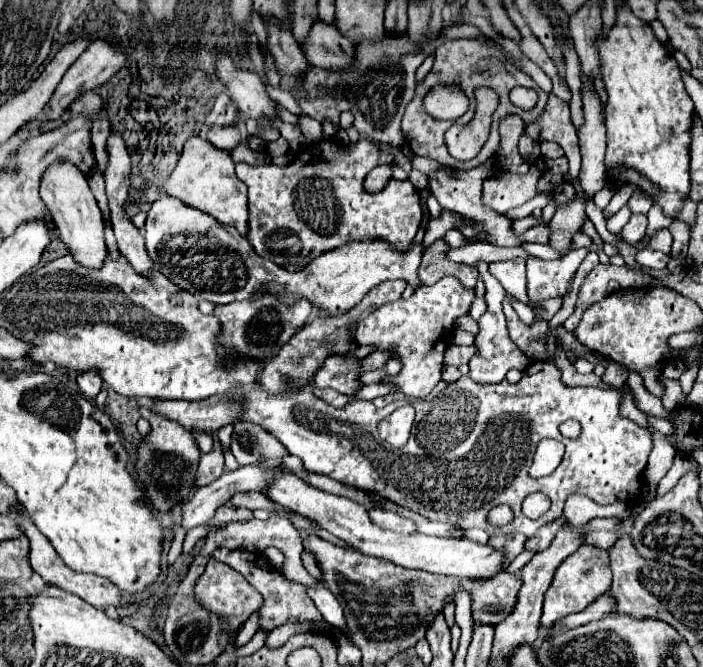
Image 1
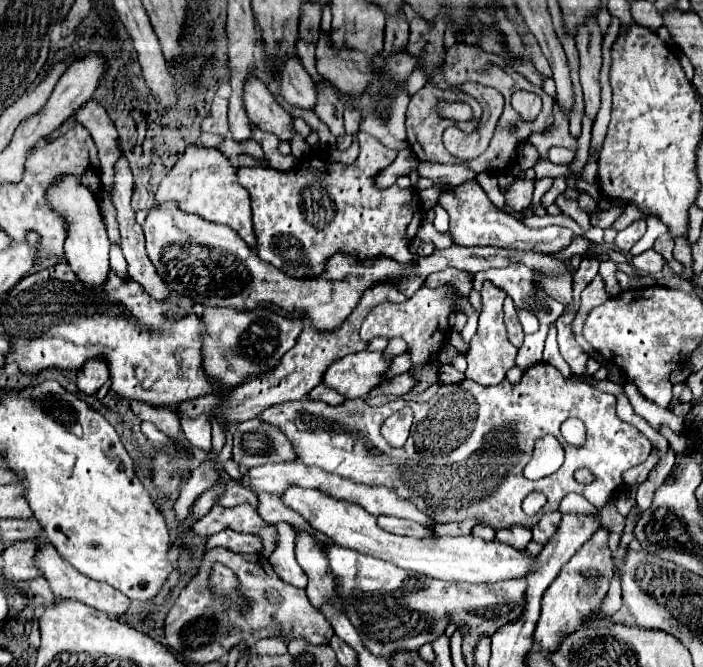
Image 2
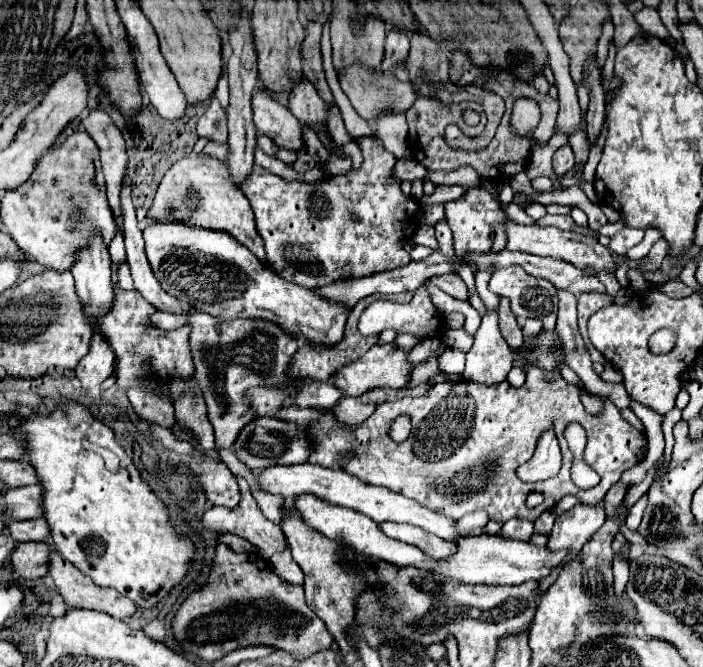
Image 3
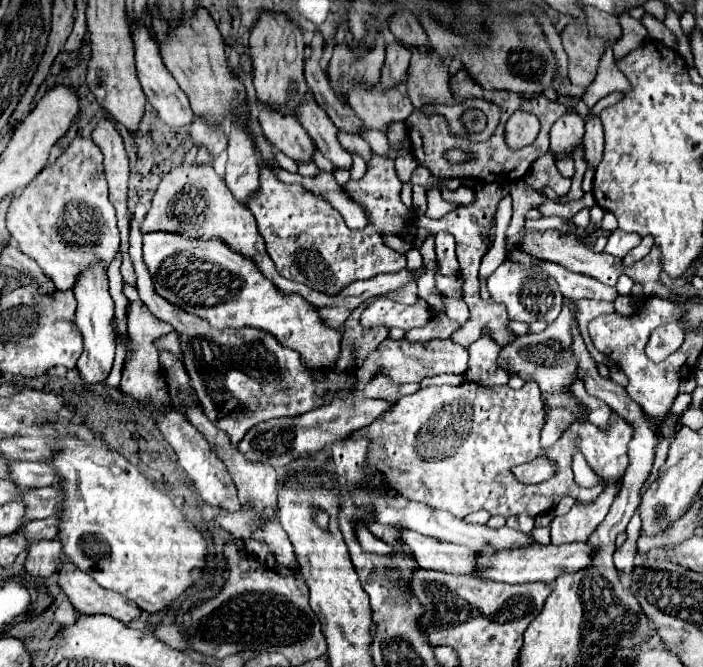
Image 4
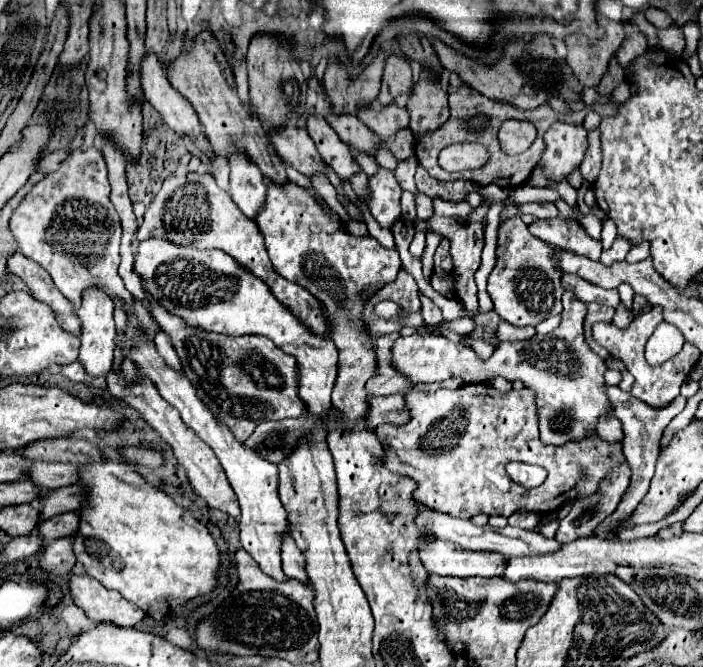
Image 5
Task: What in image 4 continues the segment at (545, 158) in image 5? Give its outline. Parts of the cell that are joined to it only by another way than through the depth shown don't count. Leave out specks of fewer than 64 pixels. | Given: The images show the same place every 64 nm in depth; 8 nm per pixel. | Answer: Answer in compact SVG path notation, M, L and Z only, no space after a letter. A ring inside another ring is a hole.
M566 108L566 114L560 116L552 130L550 130L550 150L556 156L564 156L572 152L572 146L576 146L584 136L584 118L572 108Z

